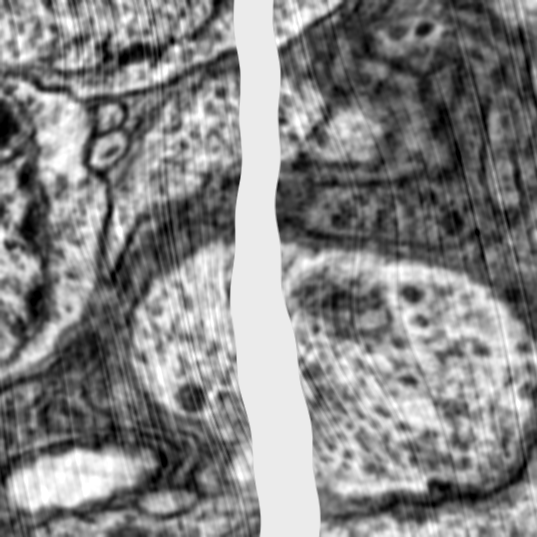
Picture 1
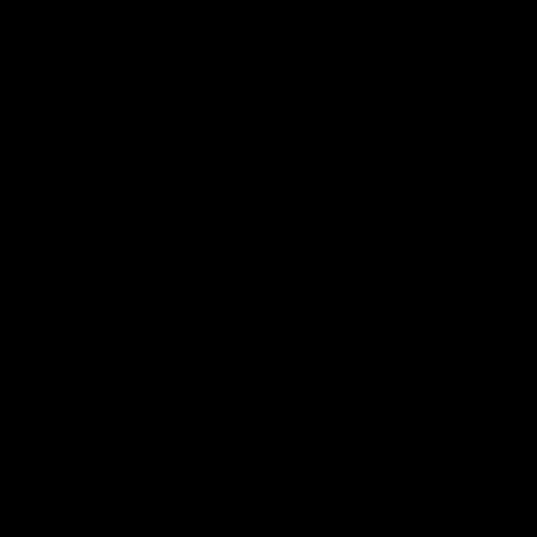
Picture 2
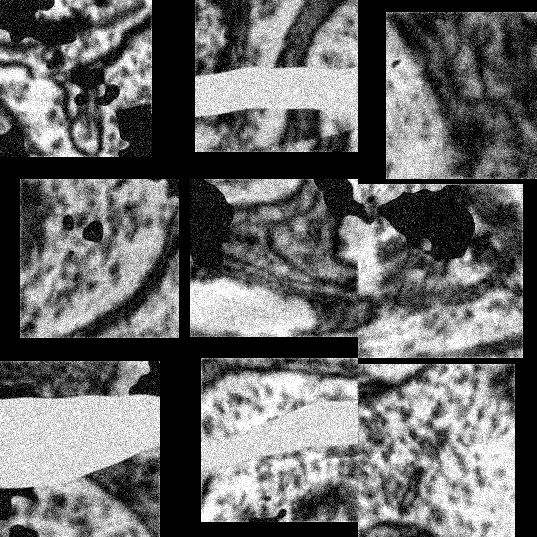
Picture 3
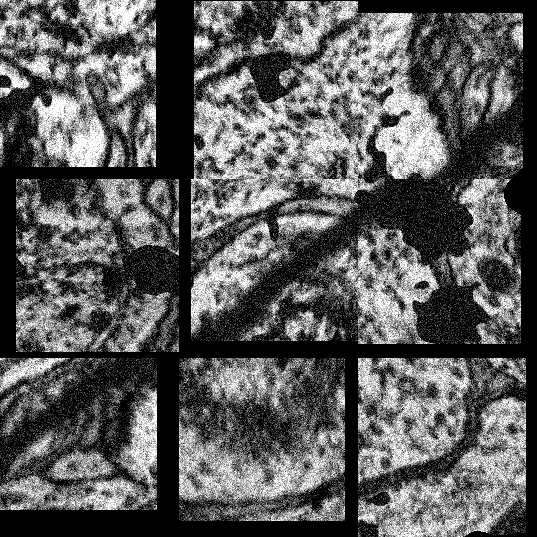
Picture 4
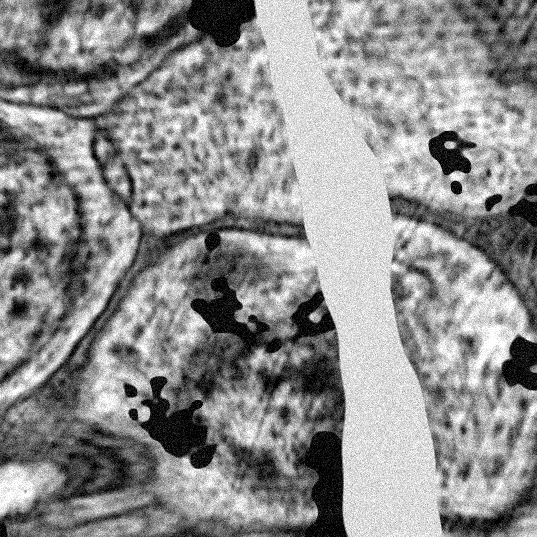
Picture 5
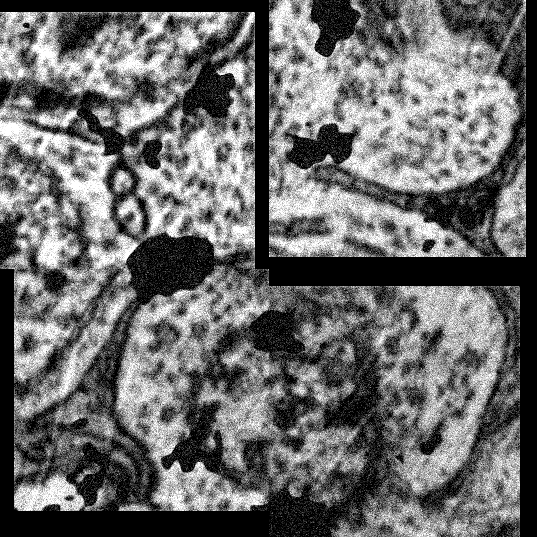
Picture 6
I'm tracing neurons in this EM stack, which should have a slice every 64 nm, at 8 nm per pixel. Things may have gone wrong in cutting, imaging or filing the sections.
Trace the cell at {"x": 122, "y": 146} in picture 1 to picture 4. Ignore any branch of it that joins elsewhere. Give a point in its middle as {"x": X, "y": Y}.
{"x": 158, "y": 194}

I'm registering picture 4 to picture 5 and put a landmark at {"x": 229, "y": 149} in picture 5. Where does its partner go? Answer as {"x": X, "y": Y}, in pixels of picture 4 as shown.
{"x": 306, "y": 160}

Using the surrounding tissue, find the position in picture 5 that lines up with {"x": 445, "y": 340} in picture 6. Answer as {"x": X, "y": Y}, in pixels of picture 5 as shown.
{"x": 484, "y": 348}

